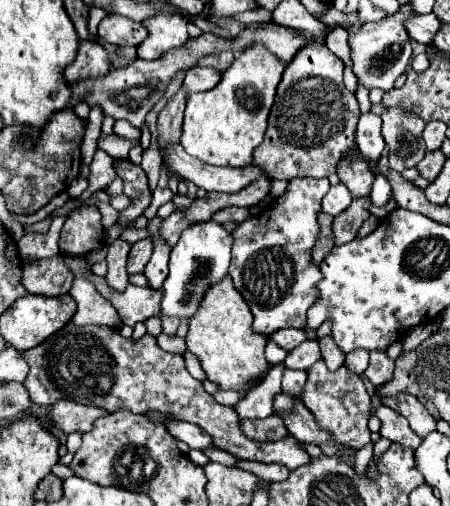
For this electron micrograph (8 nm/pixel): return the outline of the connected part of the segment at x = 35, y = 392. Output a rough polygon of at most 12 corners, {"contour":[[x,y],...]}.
{"contour":[[68,322],[24,352],[34,404],[74,400],[198,424],[242,460],[306,466],[256,442],[156,338]]}

